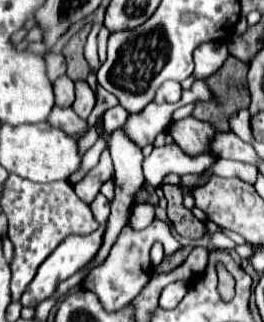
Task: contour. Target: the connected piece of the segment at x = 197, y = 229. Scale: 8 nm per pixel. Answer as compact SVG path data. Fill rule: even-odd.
M162 186L164 196L167 199L167 215L170 223L174 225L176 233L186 239L202 239L206 235L206 225L194 217L190 209L183 205L182 189L177 186Z

